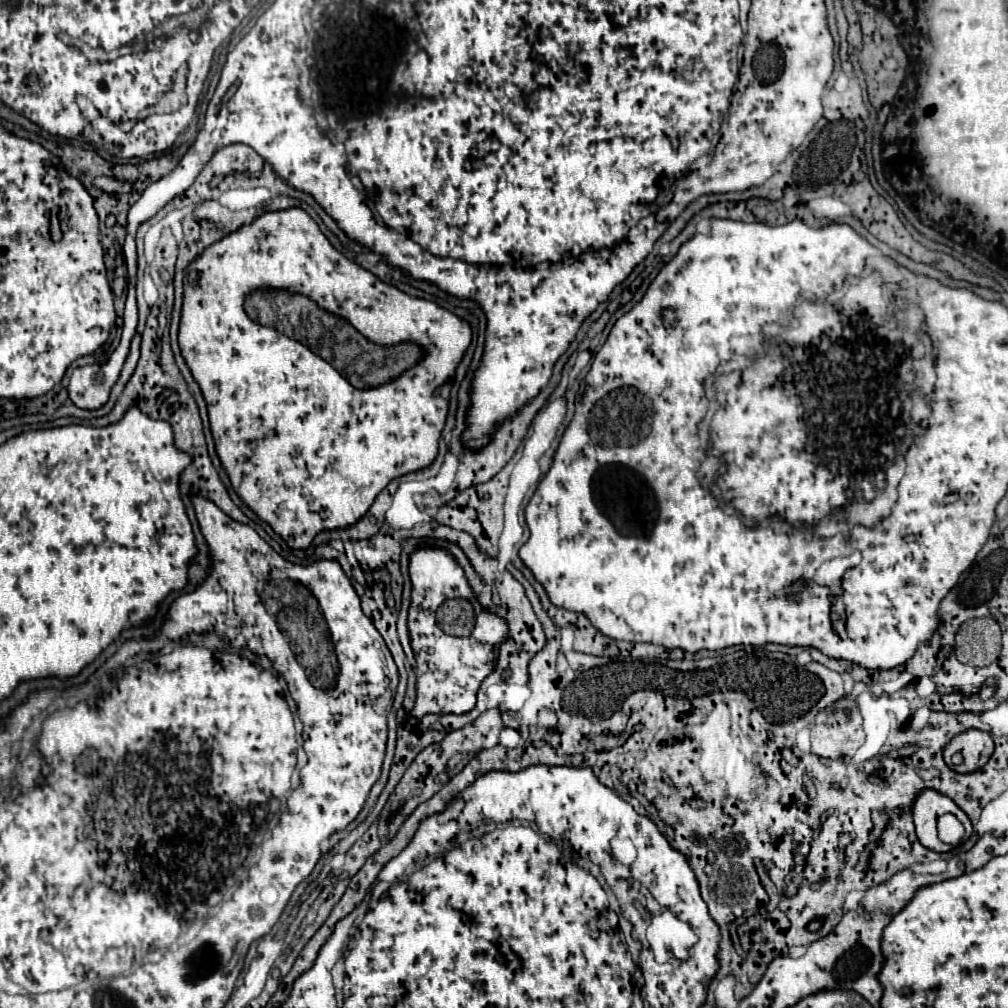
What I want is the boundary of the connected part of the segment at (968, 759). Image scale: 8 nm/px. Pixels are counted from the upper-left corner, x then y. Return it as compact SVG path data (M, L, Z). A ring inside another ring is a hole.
M970 729L956 735L944 749L944 761L956 773L972 773L984 767L994 753L994 741L990 733Z

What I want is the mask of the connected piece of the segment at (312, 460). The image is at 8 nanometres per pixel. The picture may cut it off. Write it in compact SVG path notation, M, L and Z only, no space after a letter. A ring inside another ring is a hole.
M300 207L264 213L252 225L244 225L210 245L190 267L198 271L198 281L194 287L190 283L184 285L178 343L208 403L216 453L236 495L260 519L270 523L292 549L306 549L314 535L324 529L356 523L394 477L424 469L436 459L438 439L448 413L450 377L454 377L456 365L472 339L468 323L432 301L408 297L346 259ZM268 287L300 293L326 311L350 319L352 327L372 343L396 345L412 341L422 349L424 357L392 383L368 391L354 389L308 347L246 319L243 304L249 292Z

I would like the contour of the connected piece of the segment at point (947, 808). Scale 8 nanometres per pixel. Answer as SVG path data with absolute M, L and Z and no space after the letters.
M926 789L922 791L916 801L914 801L914 825L916 825L916 835L918 835L918 841L932 849L932 851L938 851L938 853L944 853L944 851L950 851L952 847L942 843L938 839L938 831L936 831L936 825L938 825L938 817L944 815L944 813L952 813L958 817L958 821L964 825L966 829L966 837L972 837L974 829L972 829L972 823L968 819L968 815L952 801L948 799L946 795L934 791L934 789Z

